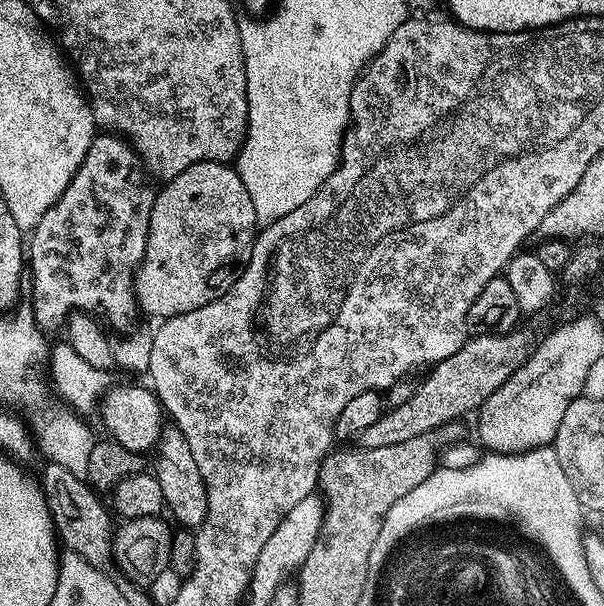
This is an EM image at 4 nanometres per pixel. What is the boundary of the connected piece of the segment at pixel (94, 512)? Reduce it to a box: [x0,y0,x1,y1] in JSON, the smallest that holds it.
[39,461,115,568]

